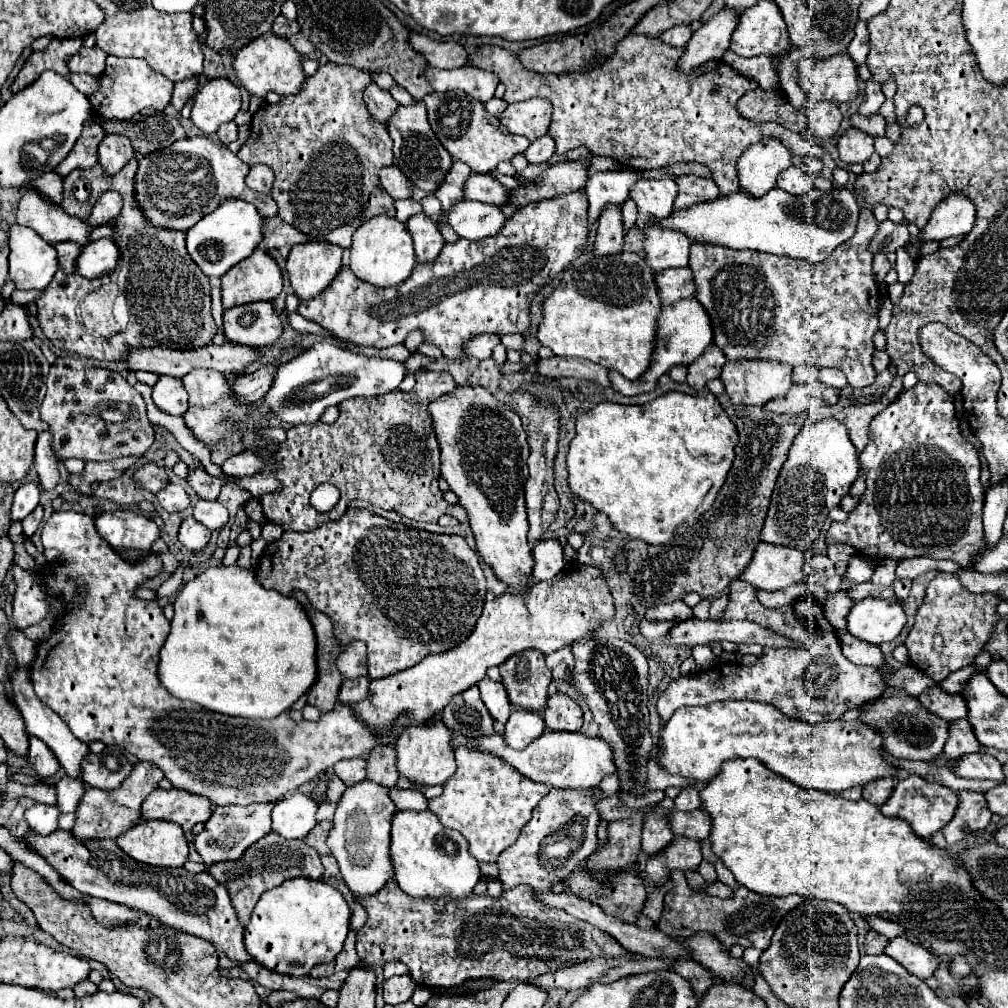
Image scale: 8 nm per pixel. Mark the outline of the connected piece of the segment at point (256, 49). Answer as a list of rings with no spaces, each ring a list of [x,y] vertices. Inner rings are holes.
[[[266,32],[252,40],[250,44],[242,46],[238,52],[234,52],[232,68],[240,80],[240,84],[258,98],[266,98],[270,90],[278,94],[294,94],[302,88],[306,76],[302,72],[302,58],[300,54],[292,48],[292,44],[286,38],[280,38],[272,32]]]

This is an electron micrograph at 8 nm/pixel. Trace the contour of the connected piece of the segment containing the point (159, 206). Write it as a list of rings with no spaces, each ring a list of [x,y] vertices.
[[[194,136],[174,142],[170,148],[150,152],[138,160],[138,172],[134,178],[134,200],[150,224],[156,228],[188,230],[204,214],[212,212],[224,198],[242,198],[252,202],[264,218],[278,216],[274,200],[266,194],[254,192],[246,186],[244,178],[250,166],[238,160],[226,146],[214,144],[210,138]]]

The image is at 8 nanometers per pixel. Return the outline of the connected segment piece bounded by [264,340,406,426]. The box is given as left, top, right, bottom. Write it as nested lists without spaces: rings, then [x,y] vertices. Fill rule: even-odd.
[[[324,340],[316,342],[310,350],[280,366],[270,390],[264,396],[264,406],[272,412],[274,418],[278,418],[284,424],[314,426],[328,406],[340,404],[346,398],[388,394],[398,388],[404,376],[406,370],[400,362],[358,356]],[[320,384],[324,384],[326,388],[322,394]]]

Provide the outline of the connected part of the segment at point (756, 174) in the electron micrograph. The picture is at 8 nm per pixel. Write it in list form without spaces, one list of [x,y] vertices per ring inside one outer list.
[[[766,136],[762,142],[752,144],[738,158],[740,186],[752,196],[762,196],[776,186],[776,176],[792,164],[794,152],[786,148],[774,136]]]

